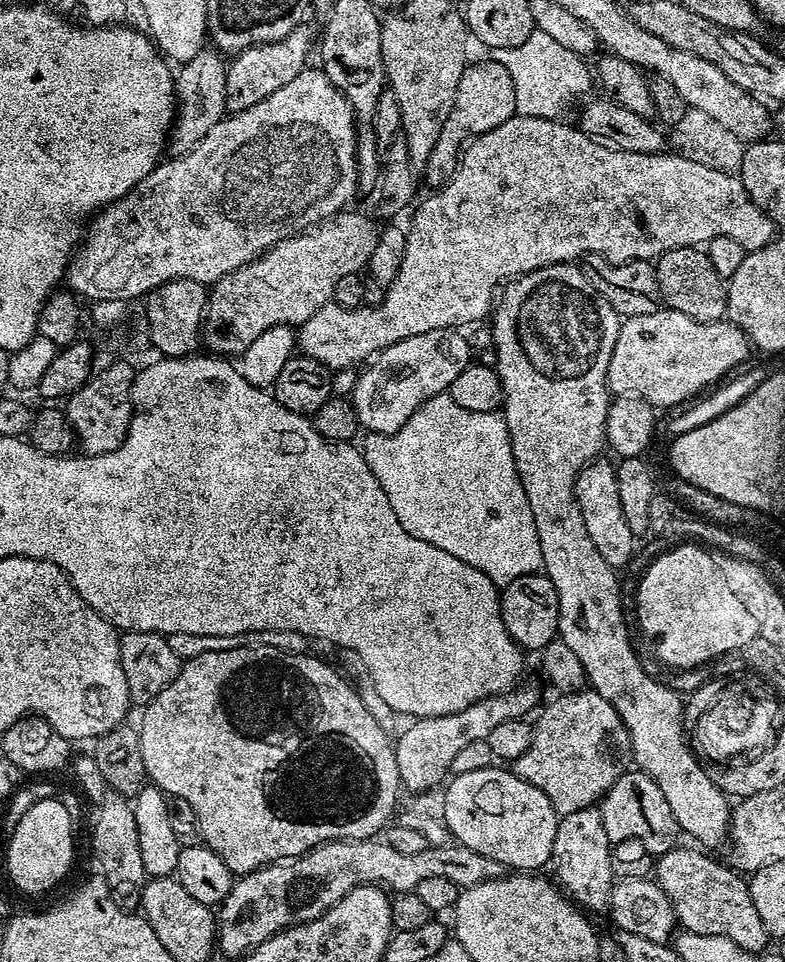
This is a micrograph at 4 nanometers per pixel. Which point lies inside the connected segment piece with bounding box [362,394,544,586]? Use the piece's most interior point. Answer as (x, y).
(450, 474)

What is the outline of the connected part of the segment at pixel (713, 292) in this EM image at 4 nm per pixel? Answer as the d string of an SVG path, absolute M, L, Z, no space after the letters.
M699 247L666 250L656 257L654 267L656 270L656 291L663 307L673 308L674 311L686 314L698 322L714 322L715 320L725 319L728 311L726 284L725 281L720 279L718 270L714 270L714 266L710 266L707 251L701 250Z

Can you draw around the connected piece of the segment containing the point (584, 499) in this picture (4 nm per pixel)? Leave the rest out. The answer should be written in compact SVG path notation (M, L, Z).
M604 458L593 459L576 475L576 501L582 514L582 522L586 524L586 534L590 534L590 542L606 558L611 568L620 570L632 556L634 537L630 526L626 526L626 516L622 514L622 502L618 502L618 482L616 469Z

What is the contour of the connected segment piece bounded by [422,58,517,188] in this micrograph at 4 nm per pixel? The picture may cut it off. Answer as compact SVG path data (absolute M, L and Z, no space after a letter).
M485 58L480 62L473 61L465 65L462 78L459 79L457 93L450 115L442 128L442 134L435 142L424 167L422 178L430 188L443 187L455 175L459 164L459 154L465 144L483 133L488 133L495 126L500 126L514 116L517 99L514 97L513 79L509 71L497 60Z

